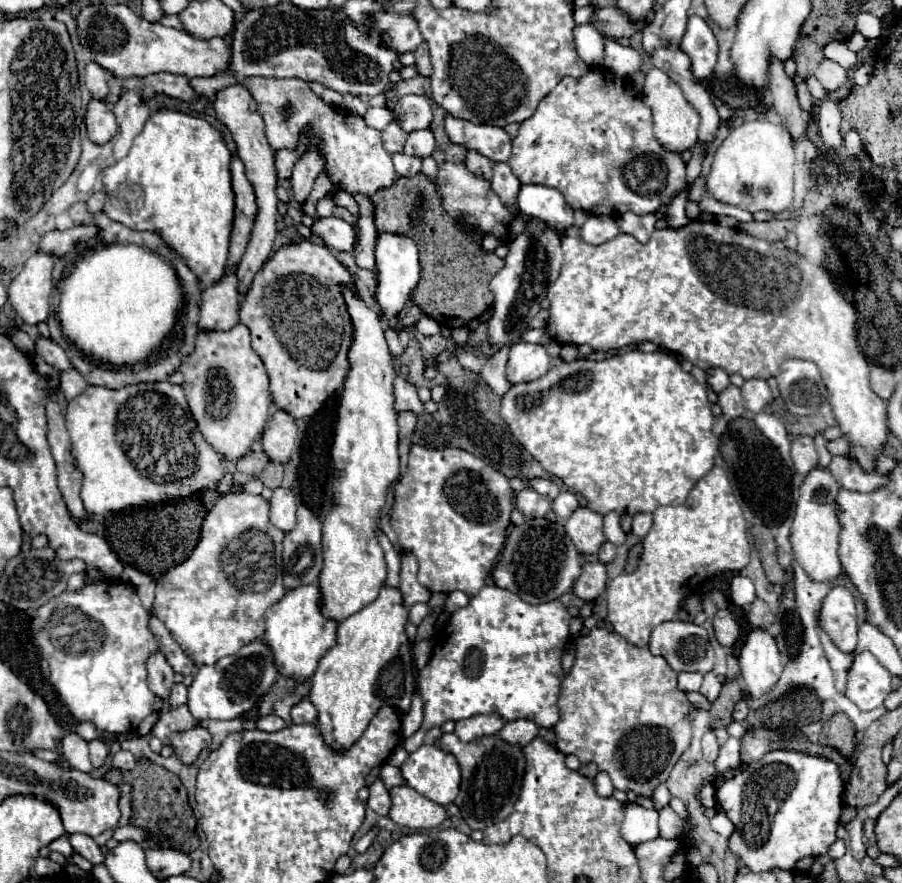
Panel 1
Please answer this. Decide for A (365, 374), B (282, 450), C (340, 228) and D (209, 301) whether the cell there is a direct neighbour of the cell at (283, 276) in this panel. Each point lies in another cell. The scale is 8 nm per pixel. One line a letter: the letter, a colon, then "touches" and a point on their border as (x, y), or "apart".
A: touches (351, 334)
B: touches (288, 412)
C: touches (324, 244)
D: touches (238, 310)

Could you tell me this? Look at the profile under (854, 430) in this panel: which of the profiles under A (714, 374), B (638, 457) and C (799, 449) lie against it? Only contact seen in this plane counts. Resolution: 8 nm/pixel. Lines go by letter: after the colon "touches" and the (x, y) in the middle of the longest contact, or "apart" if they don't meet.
A: touches (718, 367)
B: touches (667, 352)
C: apart

